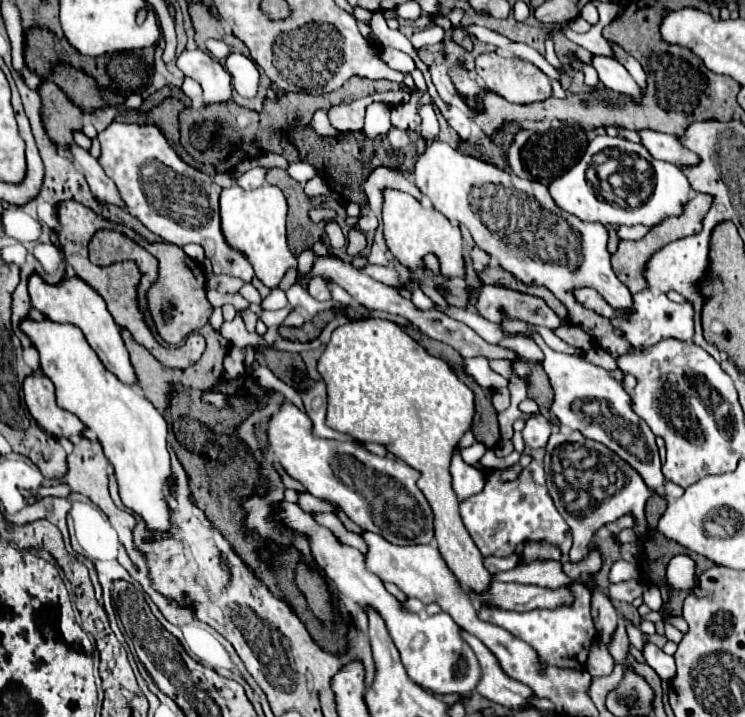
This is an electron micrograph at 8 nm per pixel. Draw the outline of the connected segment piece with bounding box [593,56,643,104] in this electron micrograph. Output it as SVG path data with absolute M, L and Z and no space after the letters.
M595 56L593 58L593 68L599 74L599 80L603 82L605 88L625 94L629 96L635 104L641 104L643 96L641 96L641 88L639 84L631 78L631 74L625 70L625 66L621 62L617 62L615 58L605 58L605 56Z

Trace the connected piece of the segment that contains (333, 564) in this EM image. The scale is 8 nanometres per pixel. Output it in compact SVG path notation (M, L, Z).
M281 502L279 518L293 530L305 534L311 540L311 554L317 562L317 566L325 572L329 580L333 580L335 588L343 598L353 600L359 606L369 606L377 614L381 614L395 646L399 648L401 660L405 664L405 670L409 678L419 684L425 690L431 690L435 694L457 694L465 696L475 690L477 682L481 680L481 666L477 662L477 656L473 654L471 646L461 638L461 626L445 612L439 614L413 614L403 604L385 590L381 578L373 574L365 566L365 556L351 548L341 544L331 530L325 526L319 526L309 514L305 514L297 504Z

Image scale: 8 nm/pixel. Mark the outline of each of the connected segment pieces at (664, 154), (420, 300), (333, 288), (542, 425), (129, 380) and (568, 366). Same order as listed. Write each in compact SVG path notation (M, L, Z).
M643 130L643 132L639 132L639 136L643 140L643 146L657 160L665 160L665 162L677 164L681 168L689 168L699 162L697 154L693 154L691 150L685 150L685 146L681 146L677 136L653 132L653 130Z
M415 288L413 290L413 296L411 296L411 300L413 300L413 304L417 306L417 308L421 308L421 310L431 310L433 308L433 302L419 290L419 288Z
M327 282L327 287L329 288L332 299L340 302L342 305L350 305L353 301L352 297L340 286L335 283Z
M535 416L535 418L529 418L527 426L523 428L523 438L529 448L545 448L551 432L553 432L553 426L543 416Z
M31 276L29 294L31 294L33 308L39 314L43 314L45 318L53 322L67 322L77 326L87 338L87 344L97 352L99 360L111 374L115 374L123 384L129 384L129 386L137 384L137 374L133 370L133 364L129 362L129 352L123 344L121 328L115 324L113 316L109 314L105 300L89 284L85 284L81 278L65 278L61 284L51 286L51 284L45 284L39 276Z
M543 348L545 362L543 370L547 372L551 386L555 390L555 400L551 412L561 420L563 426L579 430L583 436L605 444L617 456L621 456L629 466L633 466L649 490L659 490L667 484L665 474L661 472L659 448L655 444L655 434L649 430L645 420L641 420L631 408L631 396L623 386L609 376L609 372L597 364L591 364L583 358L569 354L559 354L551 348Z

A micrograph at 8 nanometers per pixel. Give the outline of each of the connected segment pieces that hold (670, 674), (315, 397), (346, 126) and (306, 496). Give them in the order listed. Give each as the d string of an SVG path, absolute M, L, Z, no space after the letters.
M645 644L643 656L647 660L647 664L667 682L671 682L677 676L677 668L675 668L675 658L667 656L663 650L659 650L653 644Z
M319 380L313 388L309 388L307 392L301 392L307 416L313 420L313 432L321 438L333 438L333 440L351 440L349 436L329 428L325 424L325 414L327 414L327 388L325 382Z
M345 104L337 106L337 110L329 110L329 120L339 130L361 130L363 128L363 116L345 112Z
M299 492L299 506L305 510L305 512L311 512L311 510L319 510L319 512L333 512L333 506L321 498L315 498L311 496L309 492Z

